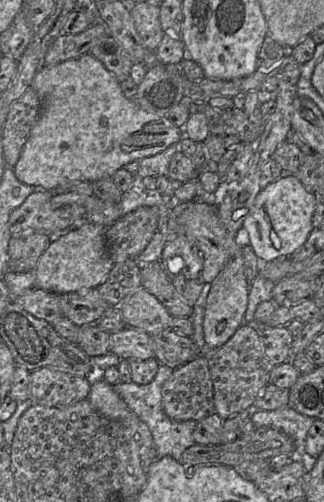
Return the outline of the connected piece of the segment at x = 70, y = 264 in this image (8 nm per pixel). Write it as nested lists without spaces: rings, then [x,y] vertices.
[[[85,224],[66,235],[53,237],[34,269],[36,287],[61,295],[102,284],[115,265],[106,246],[106,229],[99,224]]]

